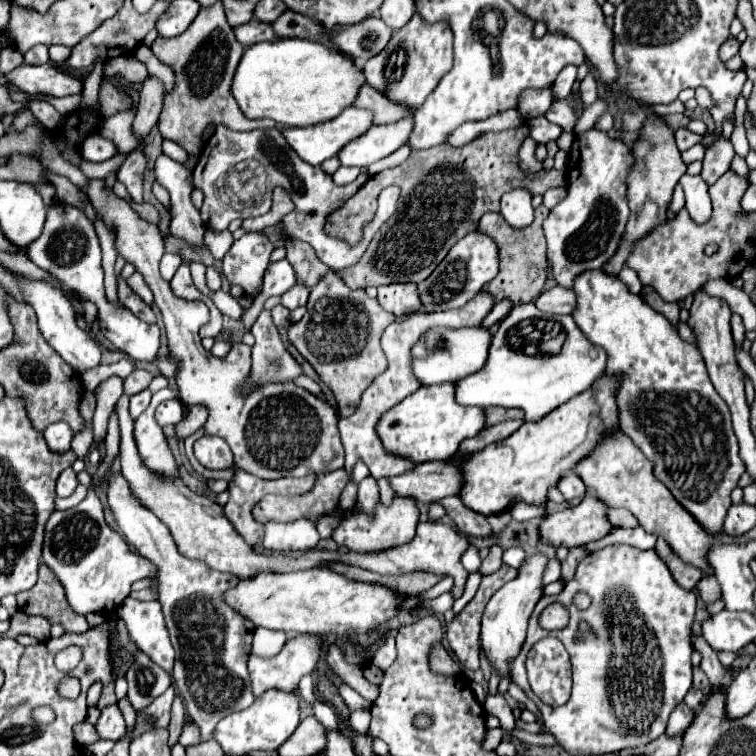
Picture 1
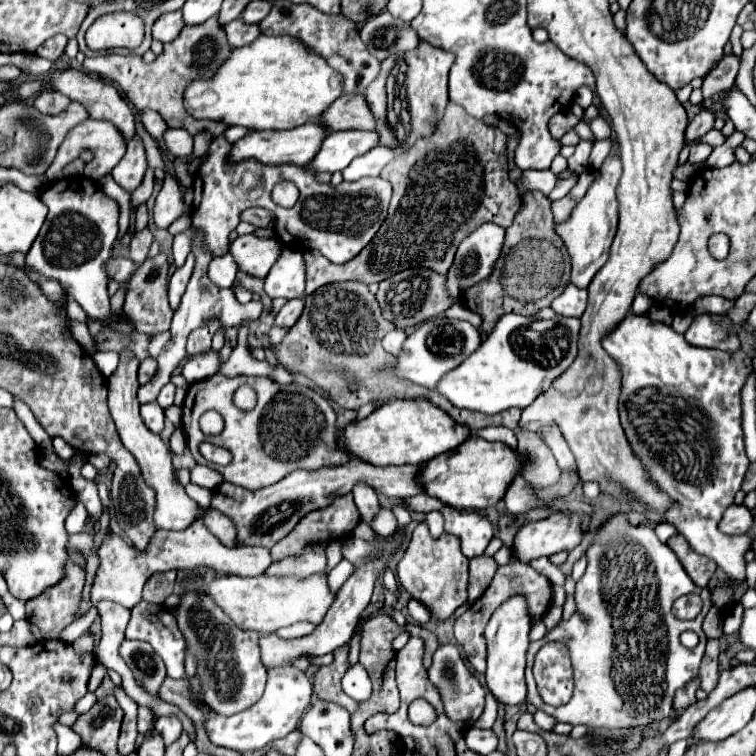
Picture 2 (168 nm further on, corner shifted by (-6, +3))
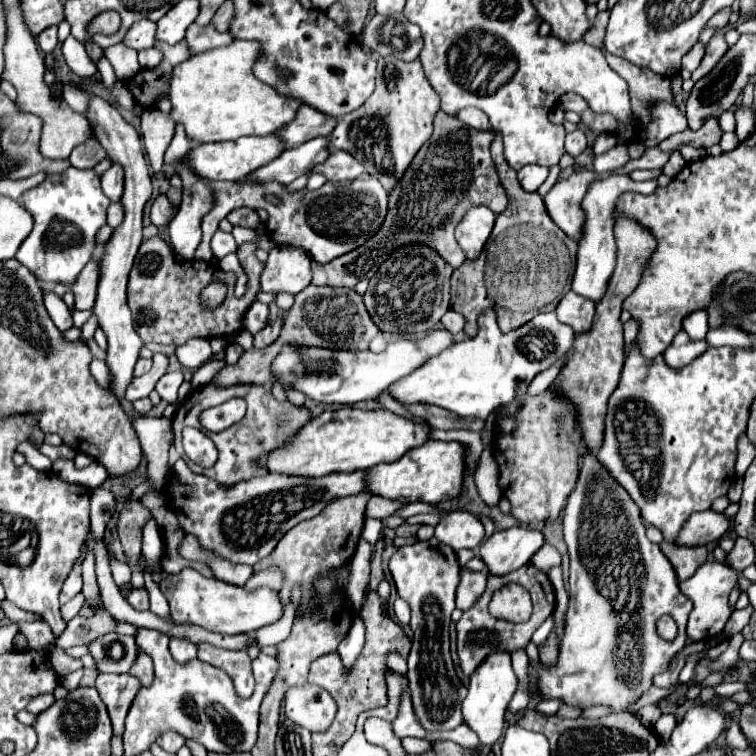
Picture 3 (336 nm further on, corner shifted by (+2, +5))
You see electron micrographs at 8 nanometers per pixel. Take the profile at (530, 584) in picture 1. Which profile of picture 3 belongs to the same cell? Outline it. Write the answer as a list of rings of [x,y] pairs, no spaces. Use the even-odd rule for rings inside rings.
[[[494,653],[486,657],[474,675],[470,677],[470,687],[468,687],[468,697],[462,703],[462,723],[468,725],[480,739],[482,745],[494,745],[496,741],[502,739],[504,735],[504,713],[506,707],[518,687],[518,679],[512,671],[510,665],[510,655],[508,653]]]

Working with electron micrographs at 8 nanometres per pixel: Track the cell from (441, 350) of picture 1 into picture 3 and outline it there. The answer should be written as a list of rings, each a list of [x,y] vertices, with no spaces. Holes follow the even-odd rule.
[[[432,329],[420,341],[396,339],[382,353],[372,353],[370,349],[340,351],[340,349],[324,349],[324,347],[284,345],[282,351],[276,355],[276,359],[272,361],[272,373],[274,373],[274,381],[278,381],[282,389],[296,389],[306,397],[310,397],[314,403],[354,405],[364,399],[374,399],[388,385],[412,373],[426,359],[444,351],[450,343],[454,343],[450,331]]]

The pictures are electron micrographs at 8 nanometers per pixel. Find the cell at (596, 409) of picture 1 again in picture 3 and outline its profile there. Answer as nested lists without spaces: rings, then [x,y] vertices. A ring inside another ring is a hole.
[[[426,441],[420,447],[404,453],[394,463],[378,463],[376,467],[372,467],[368,471],[368,487],[364,491],[386,499],[396,499],[400,503],[412,503],[412,501],[440,503],[460,493],[464,469],[466,469],[464,447],[460,443]]]

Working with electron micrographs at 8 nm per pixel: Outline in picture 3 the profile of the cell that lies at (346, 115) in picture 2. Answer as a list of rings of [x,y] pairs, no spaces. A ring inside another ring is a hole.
[[[300,105],[292,123],[280,127],[280,131],[276,131],[276,137],[284,143],[286,149],[292,149],[314,137],[330,135],[334,127],[336,127],[336,119],[326,117],[308,105]]]

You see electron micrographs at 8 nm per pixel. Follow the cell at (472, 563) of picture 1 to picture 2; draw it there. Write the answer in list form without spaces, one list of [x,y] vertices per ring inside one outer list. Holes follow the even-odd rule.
[[[454,507],[442,509],[444,513],[444,529],[454,533],[462,541],[462,553],[472,559],[476,555],[484,555],[490,539],[494,537],[492,523],[478,513],[460,513]]]

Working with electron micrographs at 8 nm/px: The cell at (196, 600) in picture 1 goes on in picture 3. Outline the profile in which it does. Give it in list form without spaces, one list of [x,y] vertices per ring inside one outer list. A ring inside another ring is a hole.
[[[198,645],[198,659],[204,659],[206,663],[224,669],[234,685],[240,697],[250,697],[254,691],[254,675],[252,675],[252,659],[246,651],[228,651],[212,645]]]

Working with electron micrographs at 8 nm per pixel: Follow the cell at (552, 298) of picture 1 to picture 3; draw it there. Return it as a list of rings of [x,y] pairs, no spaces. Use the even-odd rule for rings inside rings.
[[[574,291],[566,293],[564,299],[556,307],[558,319],[566,325],[570,325],[576,333],[584,333],[592,327],[592,319],[596,313],[596,307],[590,299],[584,299],[576,295]]]

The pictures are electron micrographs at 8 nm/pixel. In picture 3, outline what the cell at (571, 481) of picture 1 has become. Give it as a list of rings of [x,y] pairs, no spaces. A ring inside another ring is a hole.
[[[488,309],[480,315],[478,327],[480,327],[480,331],[478,331],[476,337],[452,343],[452,347],[448,347],[448,351],[442,351],[440,355],[434,355],[432,359],[428,359],[428,363],[422,363],[416,371],[412,371],[412,375],[406,375],[404,379],[398,379],[396,383],[392,383],[392,387],[388,387],[388,391],[382,391],[382,393],[396,399],[400,405],[426,403],[426,405],[436,405],[436,407],[448,409],[448,411],[452,411],[460,417],[478,417],[478,419],[484,421],[484,419],[488,419],[488,415],[502,409],[504,405],[508,405],[514,399],[516,383],[520,379],[530,381],[538,373],[548,369],[554,361],[558,361],[560,357],[564,357],[570,351],[572,341],[576,337],[576,333],[568,325],[564,325],[556,319],[554,311],[552,313],[538,313],[532,321],[528,321],[520,329],[510,331],[508,335],[504,335],[496,325],[494,309]]]

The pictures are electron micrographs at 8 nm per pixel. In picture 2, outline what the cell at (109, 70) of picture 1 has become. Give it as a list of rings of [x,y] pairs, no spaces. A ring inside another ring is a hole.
[[[218,15],[210,17],[208,21],[200,23],[200,27],[184,27],[182,33],[176,37],[176,41],[164,43],[162,55],[154,63],[144,63],[140,55],[102,55],[94,59],[84,59],[84,69],[88,73],[96,73],[102,79],[116,81],[126,97],[136,105],[136,109],[152,109],[162,115],[162,119],[168,123],[168,127],[180,127],[186,129],[190,135],[196,135],[198,131],[212,131],[214,137],[222,135],[230,125],[224,125],[222,121],[196,121],[190,117],[190,113],[184,109],[184,89],[196,81],[214,77],[216,69],[226,61],[232,47],[228,45],[228,39],[224,37],[224,29],[218,23]]]

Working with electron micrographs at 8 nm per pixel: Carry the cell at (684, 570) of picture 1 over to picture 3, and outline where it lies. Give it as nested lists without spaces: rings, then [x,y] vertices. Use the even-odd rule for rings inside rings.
[[[660,543],[662,553],[668,557],[672,563],[678,581],[684,581],[694,575],[694,571],[706,561],[708,551],[706,547],[684,547],[684,545],[674,545],[674,543]]]

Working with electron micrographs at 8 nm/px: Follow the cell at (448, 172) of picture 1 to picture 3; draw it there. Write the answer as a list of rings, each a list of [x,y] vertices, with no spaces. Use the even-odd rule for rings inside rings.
[[[440,111],[434,119],[434,135],[418,151],[410,169],[390,195],[388,215],[382,229],[356,251],[350,251],[328,265],[312,263],[312,283],[352,289],[360,279],[370,279],[384,259],[390,257],[394,247],[408,243],[430,245],[440,257],[452,263],[454,269],[460,267],[464,263],[464,251],[460,251],[460,245],[454,239],[454,227],[460,217],[472,205],[486,205],[494,213],[502,213],[508,205],[506,191],[500,185],[490,157],[492,139],[492,131],[472,129]]]

